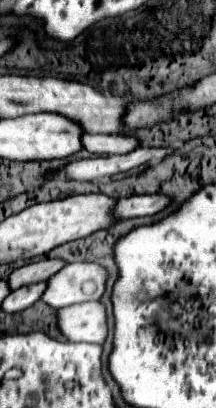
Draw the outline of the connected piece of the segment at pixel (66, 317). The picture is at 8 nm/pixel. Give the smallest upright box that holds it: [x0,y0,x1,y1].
[58,302,108,344]

